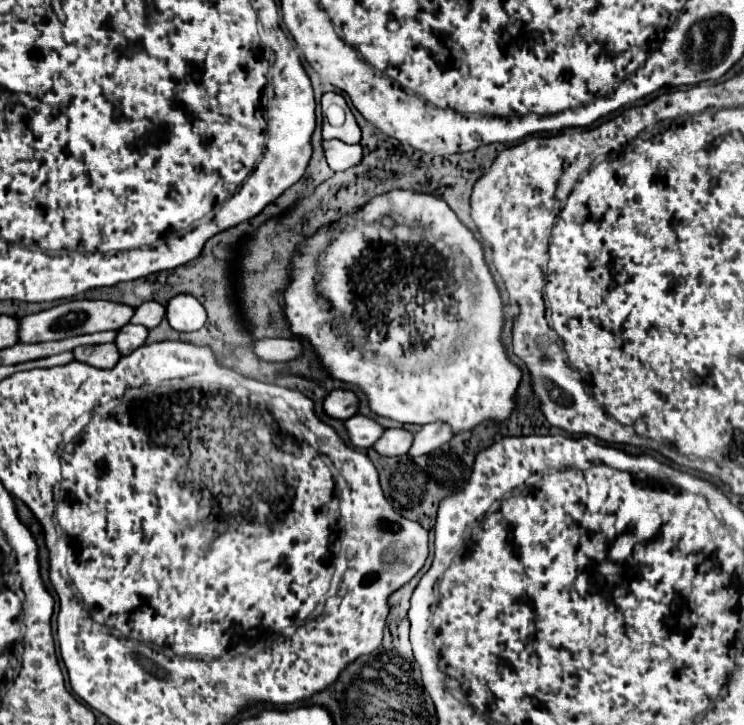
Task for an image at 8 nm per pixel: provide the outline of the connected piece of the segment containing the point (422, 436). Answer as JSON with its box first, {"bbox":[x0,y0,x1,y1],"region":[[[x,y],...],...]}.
{"bbox":[409,422,453,456],"region":[[[433,422],[433,424],[427,424],[423,426],[415,438],[413,438],[413,444],[409,448],[409,456],[423,456],[423,454],[429,454],[433,452],[435,448],[443,446],[445,442],[449,442],[453,438],[451,434],[451,428],[443,422]]]}

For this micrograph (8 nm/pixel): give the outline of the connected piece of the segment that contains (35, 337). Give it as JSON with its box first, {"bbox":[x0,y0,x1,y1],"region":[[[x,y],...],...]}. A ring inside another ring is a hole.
{"bbox":[19,300,133,344],"region":[[[73,300],[73,302],[59,304],[55,308],[19,318],[19,342],[37,344],[37,342],[49,342],[49,340],[63,340],[67,336],[119,330],[131,320],[131,316],[133,316],[133,308],[125,304],[107,302],[107,300]]]}

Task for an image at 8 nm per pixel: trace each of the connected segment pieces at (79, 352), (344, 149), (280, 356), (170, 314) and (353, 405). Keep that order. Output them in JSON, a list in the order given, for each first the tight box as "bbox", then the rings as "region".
[{"bbox":[73,344,119,368],"region":[[[99,344],[99,346],[79,346],[73,350],[77,362],[95,366],[95,368],[113,368],[119,362],[119,352],[115,344]]]},{"bbox":[323,140,363,172],"region":[[[323,140],[323,152],[333,172],[341,172],[359,164],[363,156],[359,144],[343,144],[341,140]]]},{"bbox":[251,338,303,362],"region":[[[261,338],[257,342],[253,342],[251,346],[253,354],[259,354],[259,360],[275,360],[275,362],[285,362],[285,360],[293,360],[295,356],[301,354],[303,346],[295,340],[271,340],[271,338]]]},{"bbox":[167,294,207,332],"region":[[[179,294],[167,304],[167,320],[173,330],[193,332],[205,324],[207,314],[191,294]]]},{"bbox":[323,390,357,420],"region":[[[333,390],[323,402],[323,410],[329,418],[347,420],[357,412],[357,398],[349,390]]]}]

